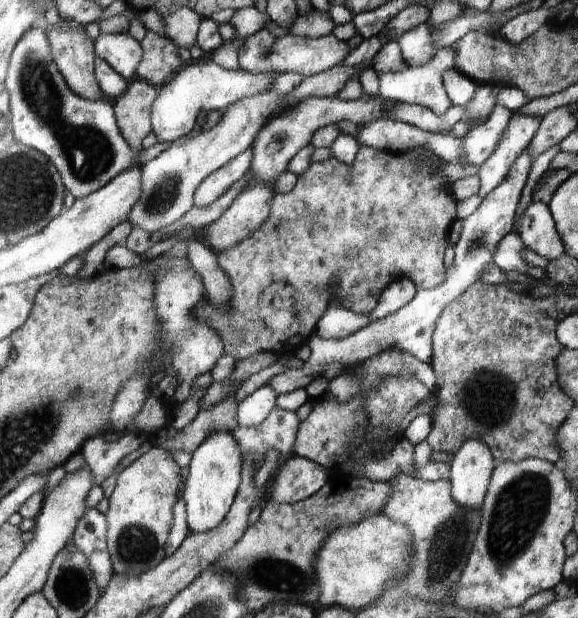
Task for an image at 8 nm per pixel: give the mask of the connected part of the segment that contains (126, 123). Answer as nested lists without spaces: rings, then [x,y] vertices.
[[[136,78],[130,88],[114,101],[119,125],[128,144],[137,154],[144,152],[144,140],[152,134],[154,102],[158,88],[147,80]]]

